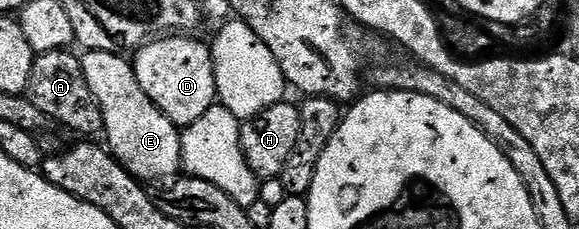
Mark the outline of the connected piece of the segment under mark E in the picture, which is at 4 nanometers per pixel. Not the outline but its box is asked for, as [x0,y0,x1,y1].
[81,51,183,182]

